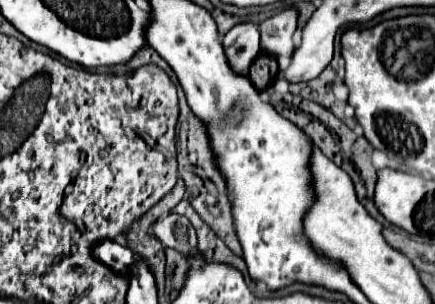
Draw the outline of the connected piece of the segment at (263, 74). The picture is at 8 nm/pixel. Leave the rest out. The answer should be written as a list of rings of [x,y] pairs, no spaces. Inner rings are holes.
[[[259,54],[257,60],[253,62],[253,66],[249,68],[249,80],[253,82],[253,86],[263,92],[267,90],[269,86],[273,86],[275,78],[277,78],[277,60],[273,56],[267,56],[267,54]]]

